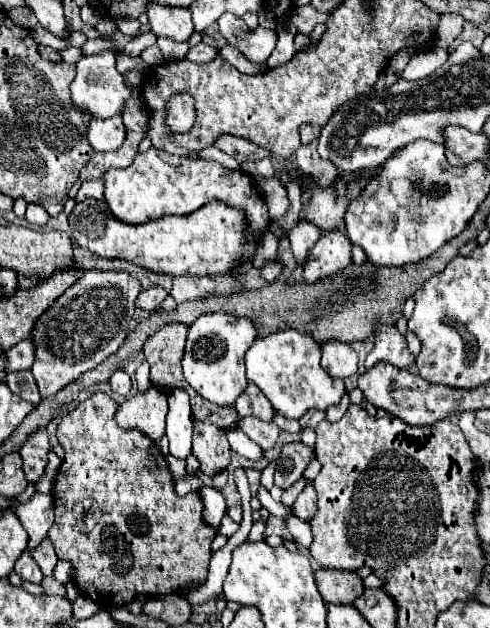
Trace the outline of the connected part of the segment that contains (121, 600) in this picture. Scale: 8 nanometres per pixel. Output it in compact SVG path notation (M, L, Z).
M92 394L90 398L86 398L84 402L80 402L72 412L68 412L62 422L58 424L58 440L66 450L64 462L58 470L56 482L54 482L54 512L56 512L56 522L48 532L48 538L52 540L56 554L60 560L72 560L74 564L74 582L80 588L82 594L86 594L88 598L92 598L94 602L100 604L100 608L110 610L116 606L126 606L130 600L134 600L136 596L162 596L162 594L170 594L170 592L178 592L180 588L188 586L188 584L198 584L202 586L206 582L206 574L208 574L208 562L210 562L210 544L216 536L216 530L206 526L202 522L202 500L196 492L190 492L186 496L178 496L174 492L174 480L172 474L168 470L168 462L164 458L164 454L160 452L158 444L154 440L150 440L146 434L138 432L138 430L124 430L116 424L114 420L114 412L116 412L118 404L108 396L108 394Z

